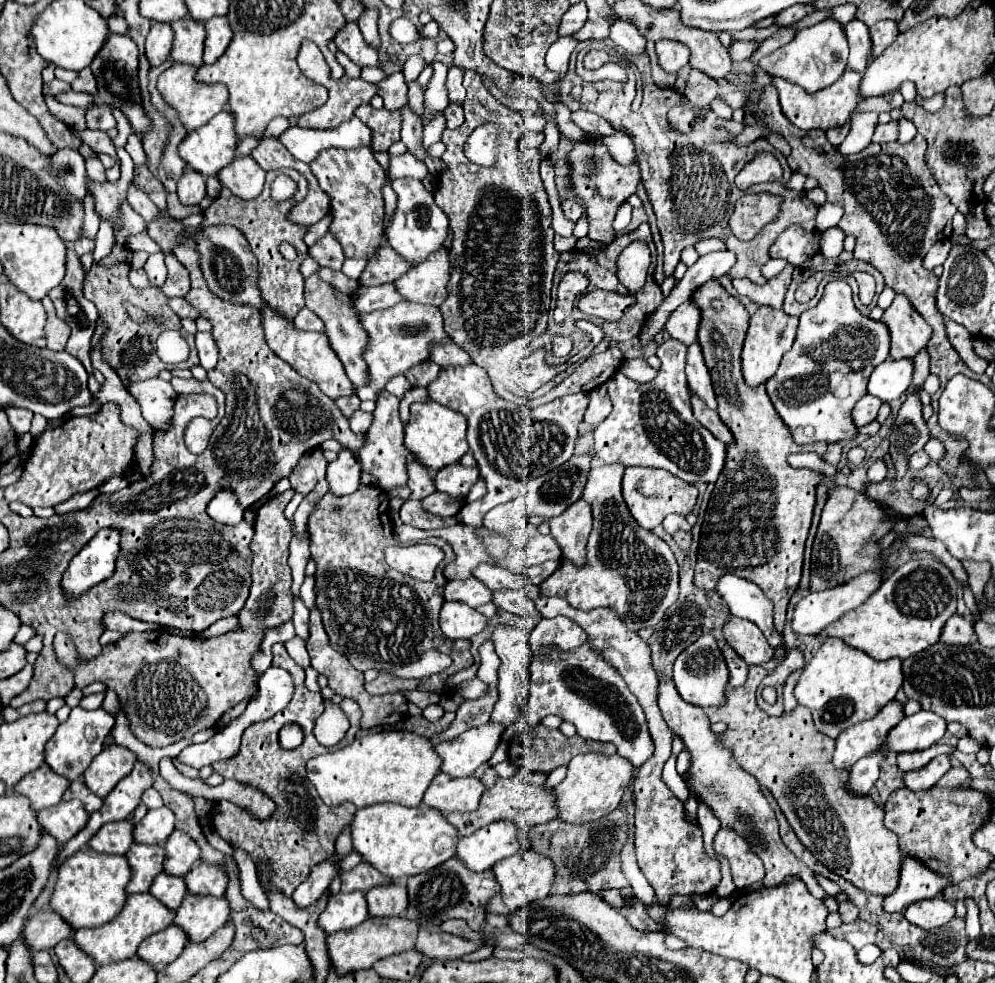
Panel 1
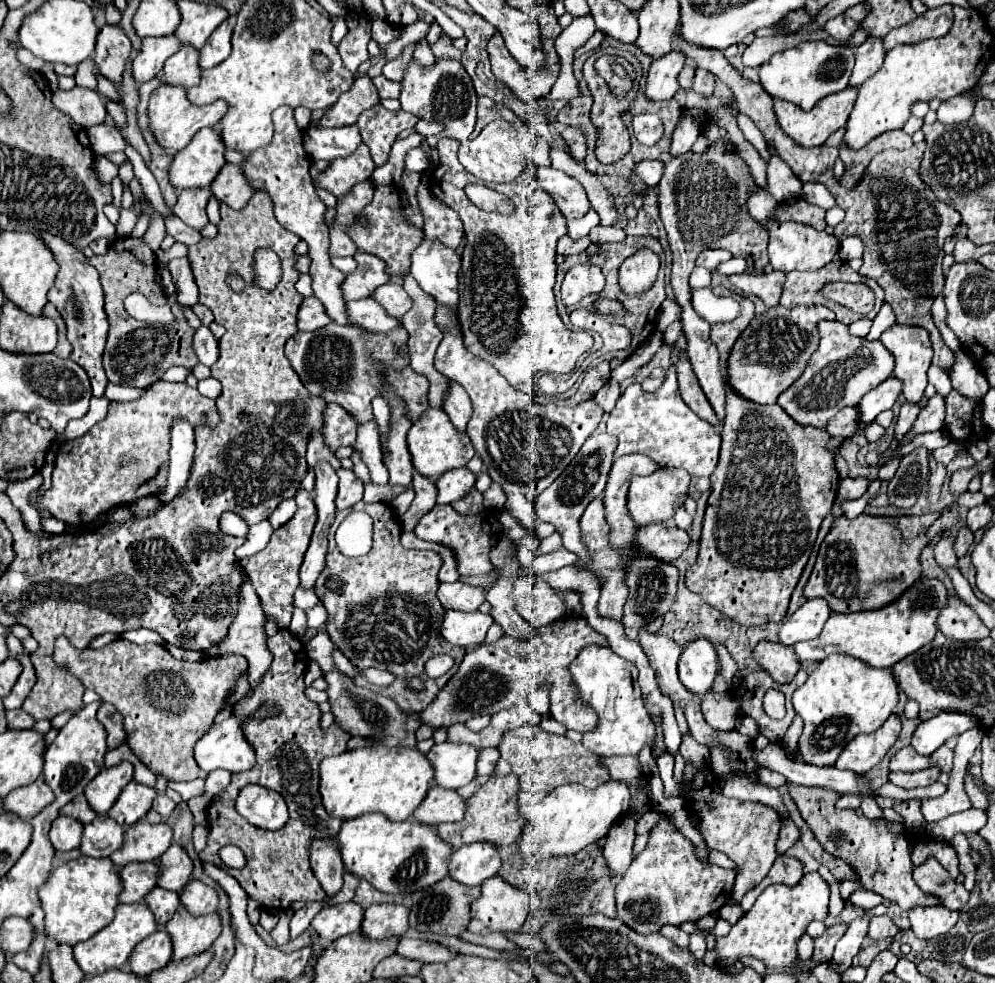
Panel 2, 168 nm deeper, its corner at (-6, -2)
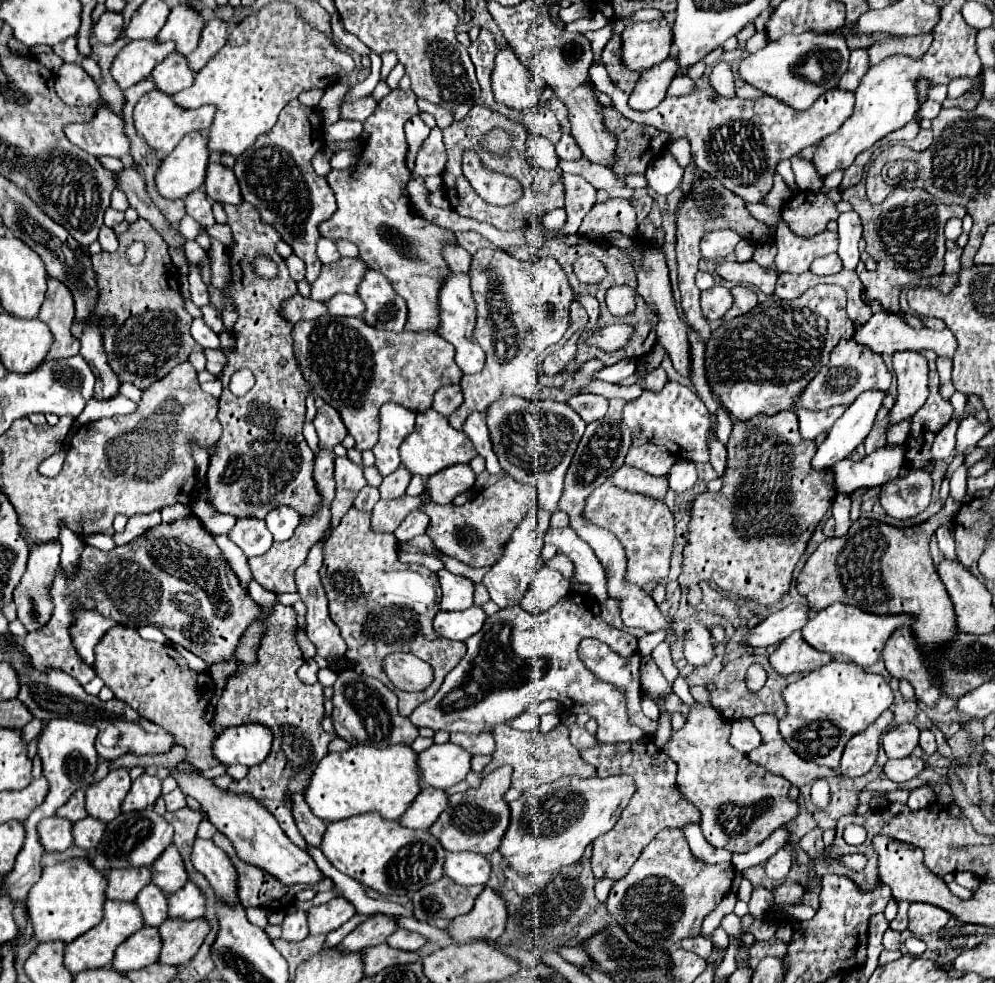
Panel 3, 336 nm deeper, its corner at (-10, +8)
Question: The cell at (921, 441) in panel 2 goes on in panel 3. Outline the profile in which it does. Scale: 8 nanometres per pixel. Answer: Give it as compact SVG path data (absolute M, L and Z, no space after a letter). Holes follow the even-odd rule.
M885 445L875 449L873 453L869 453L865 459L861 461L853 461L853 459L843 459L837 461L833 465L833 473L835 473L835 487L839 493L853 493L859 487L881 487L883 483L887 483L889 479L895 479L901 471L901 465L905 463L905 445Z

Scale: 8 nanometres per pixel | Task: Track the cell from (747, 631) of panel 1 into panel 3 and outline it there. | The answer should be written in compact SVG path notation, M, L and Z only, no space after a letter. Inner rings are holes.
M793 633L781 645L777 645L769 661L779 675L789 675L789 673L815 671L817 667L823 667L825 663L829 663L831 657L809 647L801 637L801 633Z

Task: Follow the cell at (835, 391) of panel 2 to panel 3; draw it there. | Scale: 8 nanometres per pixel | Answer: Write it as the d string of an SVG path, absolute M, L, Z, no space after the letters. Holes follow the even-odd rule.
M841 339L837 347L831 351L829 365L821 367L819 373L809 381L809 385L795 397L792 409L824 410L824 407L844 405L848 407L867 389L883 389L887 391L891 385L891 373L883 363L883 355L871 351L869 347L851 339Z

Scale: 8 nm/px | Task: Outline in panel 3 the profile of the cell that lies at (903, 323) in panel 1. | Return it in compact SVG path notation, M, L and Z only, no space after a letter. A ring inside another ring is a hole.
M895 351L893 371L897 375L897 401L889 413L889 425L911 417L925 403L927 391L927 359L919 351Z

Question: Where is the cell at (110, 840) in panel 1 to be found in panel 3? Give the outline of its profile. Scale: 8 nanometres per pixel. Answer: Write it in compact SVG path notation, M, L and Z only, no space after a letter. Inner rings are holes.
M85 817L77 823L73 823L75 845L85 851L93 851L103 841L105 827L107 827L107 823L103 823L101 819L95 819L95 817Z

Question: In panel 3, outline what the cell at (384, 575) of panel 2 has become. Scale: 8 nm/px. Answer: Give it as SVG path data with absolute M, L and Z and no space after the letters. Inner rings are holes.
M351 507L347 515L341 519L337 529L331 533L331 537L325 541L325 561L321 567L321 583L325 587L325 593L329 597L329 615L341 629L341 637L347 643L345 657L349 659L351 667L359 675L377 677L383 681L397 697L399 697L399 713L403 717L409 717L411 711L421 705L423 701L431 699L437 689L441 687L445 675L459 663L459 659L465 655L465 643L445 639L445 643L435 643L437 633L433 631L433 619L439 613L441 589L435 572L425 566L403 564L399 561L399 541L395 533L377 533L371 529L371 511L363 511L357 507ZM391 653L413 653L415 657L427 661L435 671L435 681L421 693L407 693L401 689L395 689L389 677L383 673L383 659Z

